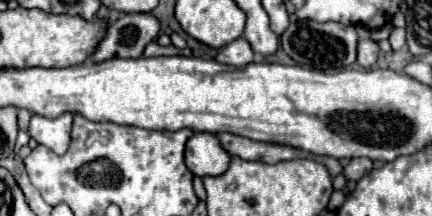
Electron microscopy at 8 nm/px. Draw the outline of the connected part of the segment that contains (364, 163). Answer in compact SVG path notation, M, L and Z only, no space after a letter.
M352 158L346 166L344 166L344 176L346 180L354 180L358 182L362 176L366 176L372 170L372 160L368 158Z

